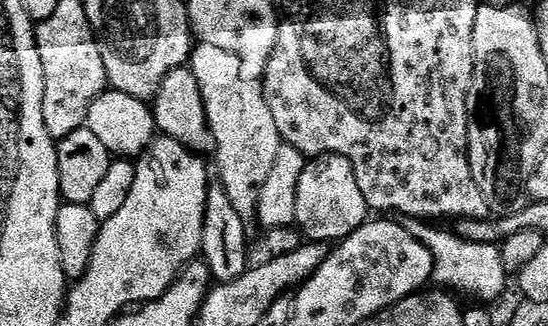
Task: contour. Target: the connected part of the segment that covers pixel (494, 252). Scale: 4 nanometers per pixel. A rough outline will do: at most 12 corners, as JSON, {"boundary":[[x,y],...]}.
{"boundary":[[421,218],[402,226],[428,247],[431,280],[492,305],[510,271],[496,244]]}

